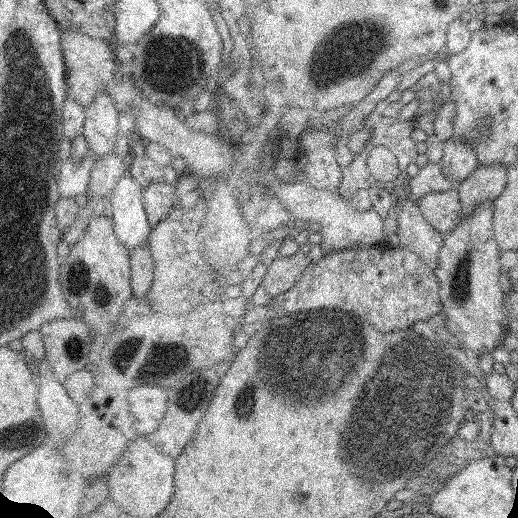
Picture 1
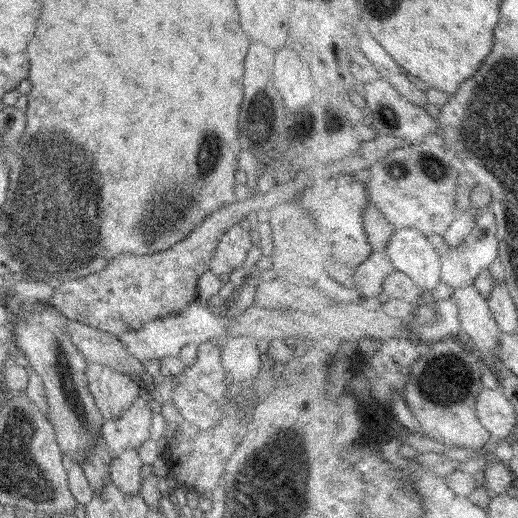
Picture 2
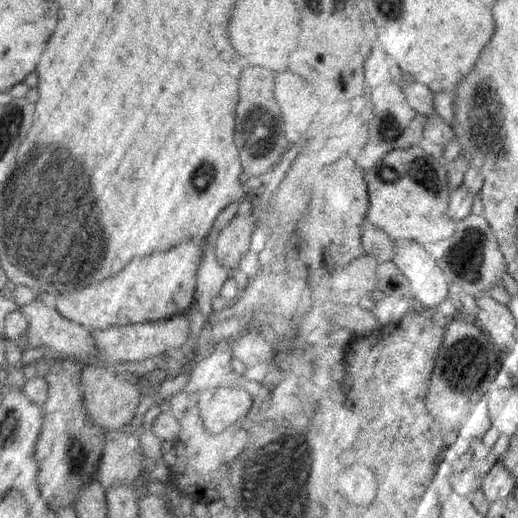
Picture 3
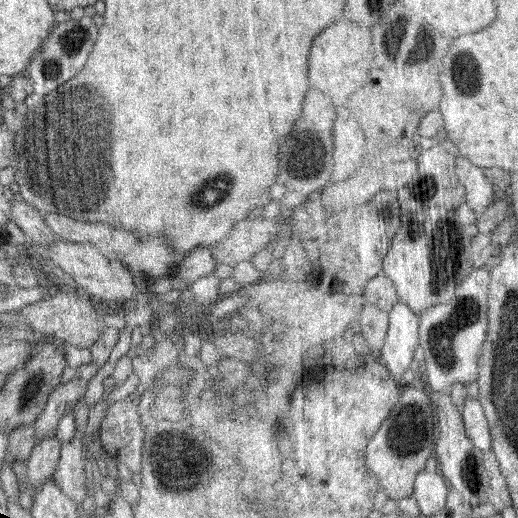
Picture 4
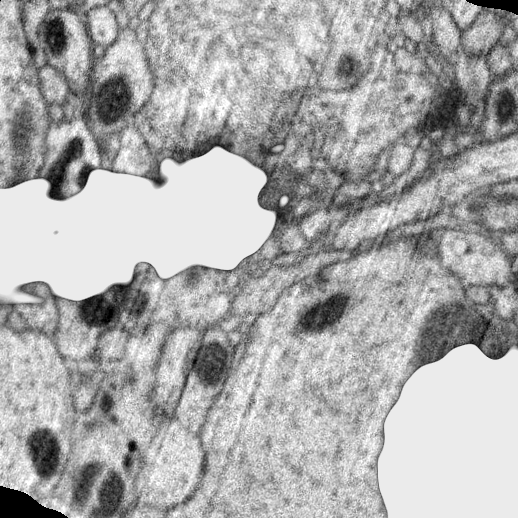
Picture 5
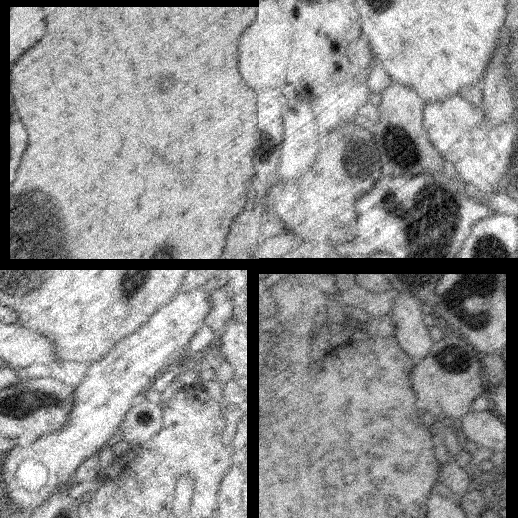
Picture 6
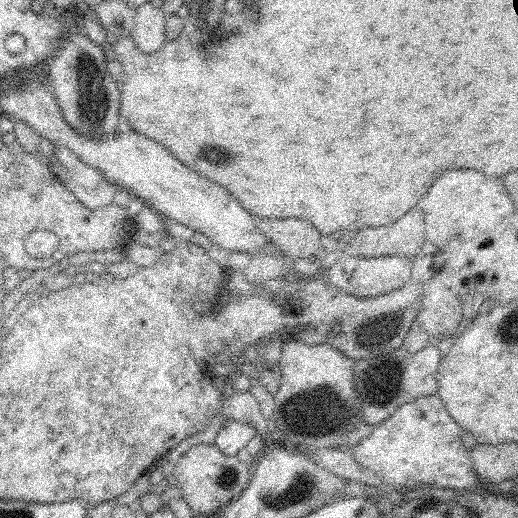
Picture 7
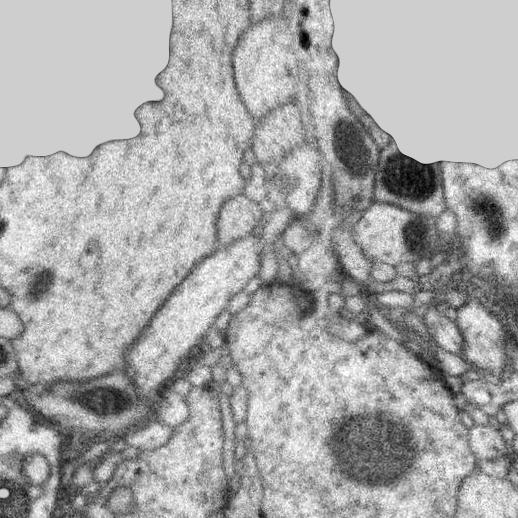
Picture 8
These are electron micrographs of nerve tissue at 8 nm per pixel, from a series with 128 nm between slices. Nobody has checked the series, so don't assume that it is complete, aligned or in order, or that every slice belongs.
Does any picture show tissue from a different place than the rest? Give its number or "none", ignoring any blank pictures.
none

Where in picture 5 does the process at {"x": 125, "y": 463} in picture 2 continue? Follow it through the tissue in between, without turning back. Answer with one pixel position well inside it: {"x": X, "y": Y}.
{"x": 481, "y": 37}

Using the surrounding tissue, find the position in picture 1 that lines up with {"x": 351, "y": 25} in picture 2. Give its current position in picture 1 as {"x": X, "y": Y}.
{"x": 64, "y": 417}

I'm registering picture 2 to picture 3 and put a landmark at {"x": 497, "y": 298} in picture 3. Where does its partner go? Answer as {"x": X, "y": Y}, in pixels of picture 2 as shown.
{"x": 488, "y": 308}

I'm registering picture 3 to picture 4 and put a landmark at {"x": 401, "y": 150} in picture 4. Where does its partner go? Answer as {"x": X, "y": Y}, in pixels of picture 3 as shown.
{"x": 354, "y": 104}

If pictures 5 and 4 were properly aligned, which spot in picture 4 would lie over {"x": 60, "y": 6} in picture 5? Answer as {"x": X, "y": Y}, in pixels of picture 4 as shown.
{"x": 476, "y": 513}

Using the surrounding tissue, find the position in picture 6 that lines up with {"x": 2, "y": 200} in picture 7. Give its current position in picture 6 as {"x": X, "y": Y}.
{"x": 138, "y": 508}

